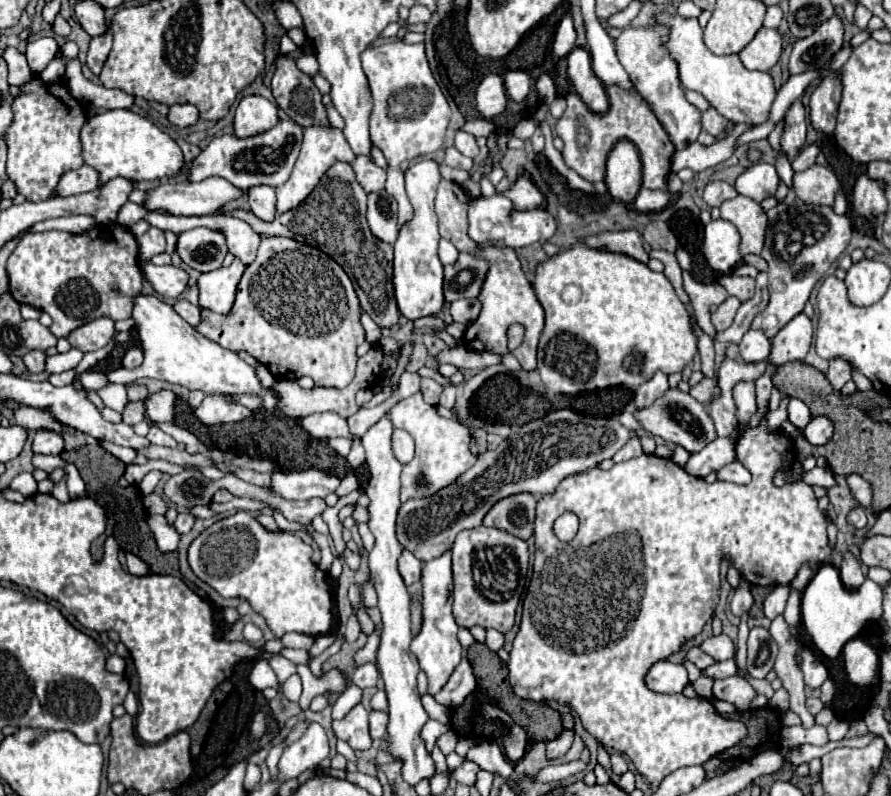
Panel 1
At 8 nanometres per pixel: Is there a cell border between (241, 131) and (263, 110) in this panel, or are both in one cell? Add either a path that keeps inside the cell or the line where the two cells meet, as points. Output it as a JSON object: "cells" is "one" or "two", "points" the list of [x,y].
{"cells":"one","points":[[257,123]]}

